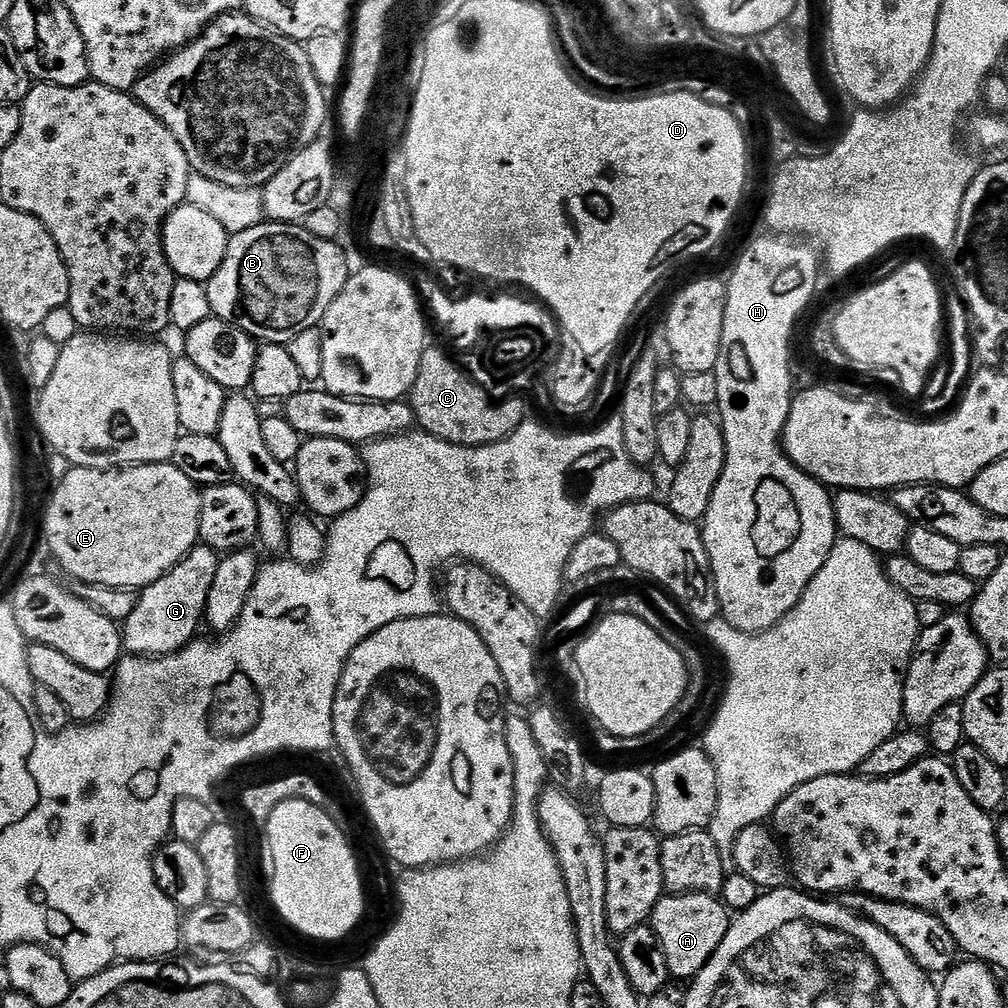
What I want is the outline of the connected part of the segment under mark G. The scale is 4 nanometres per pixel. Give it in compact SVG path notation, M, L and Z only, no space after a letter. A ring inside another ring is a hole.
M197 543L165 576L158 578L158 582L143 589L134 614L122 624L123 651L134 656L159 658L180 652L191 640L197 639L199 632L196 631L202 628L206 610L206 594L210 594L220 557L221 553L213 548Z

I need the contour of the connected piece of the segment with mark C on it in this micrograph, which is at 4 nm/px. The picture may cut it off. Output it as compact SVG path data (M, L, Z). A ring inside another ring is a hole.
M425 347L422 362L418 366L418 378L410 393L412 413L416 415L416 424L423 431L451 444L477 448L502 442L514 434L518 426L526 423L528 415L519 403L512 401L504 407L491 407L484 400L481 386L475 384L461 365L460 368L442 349Z

